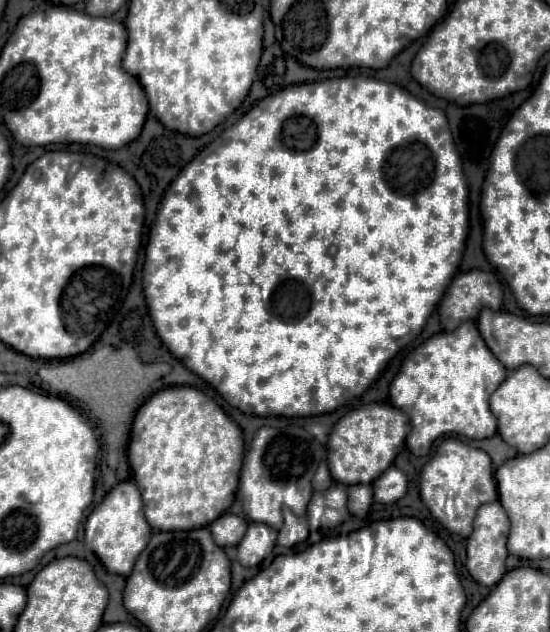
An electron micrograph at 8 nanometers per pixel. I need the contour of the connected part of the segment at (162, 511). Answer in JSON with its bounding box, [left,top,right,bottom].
[128,387,244,531]

